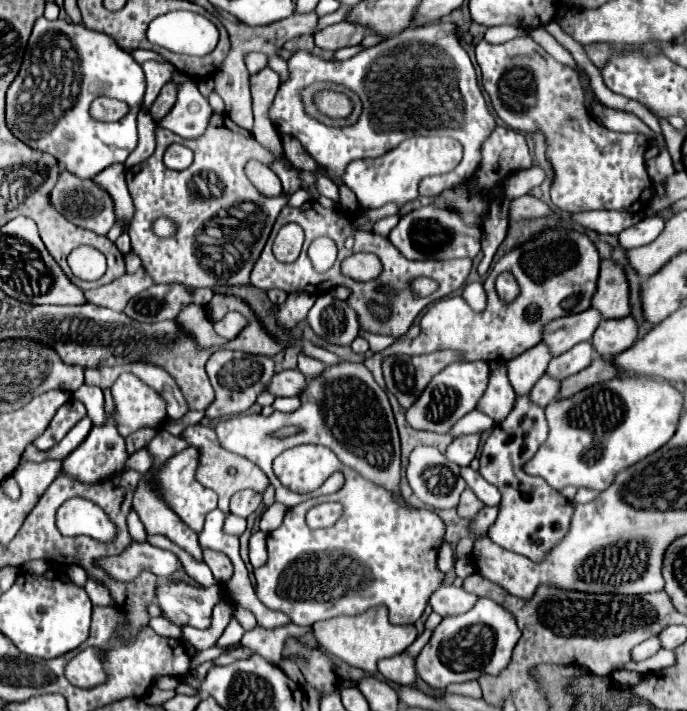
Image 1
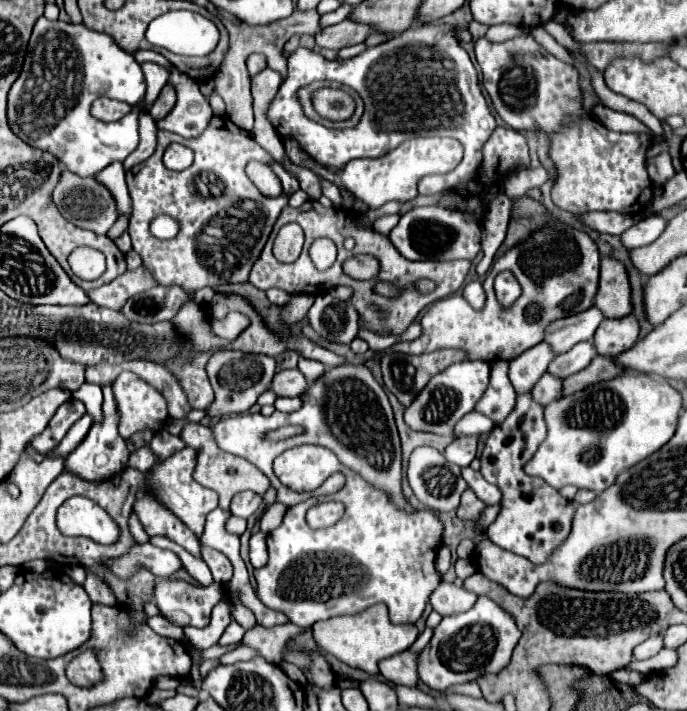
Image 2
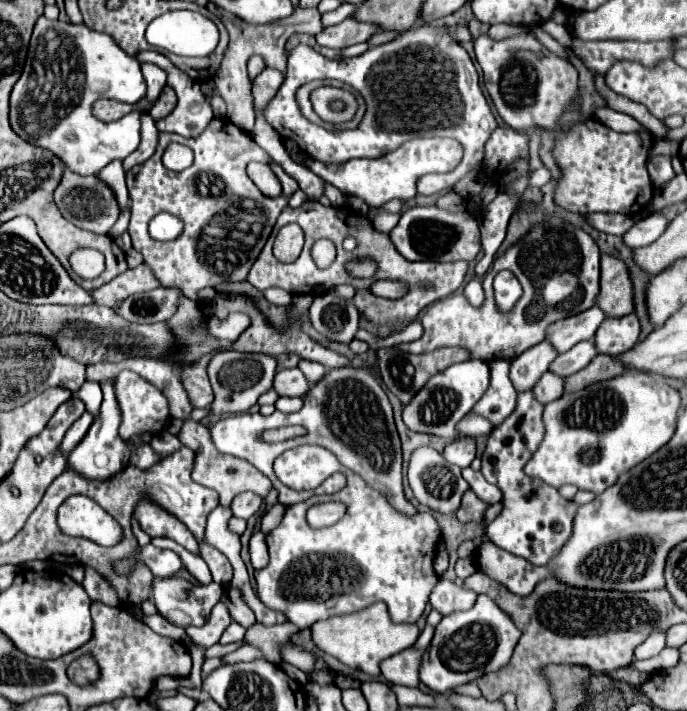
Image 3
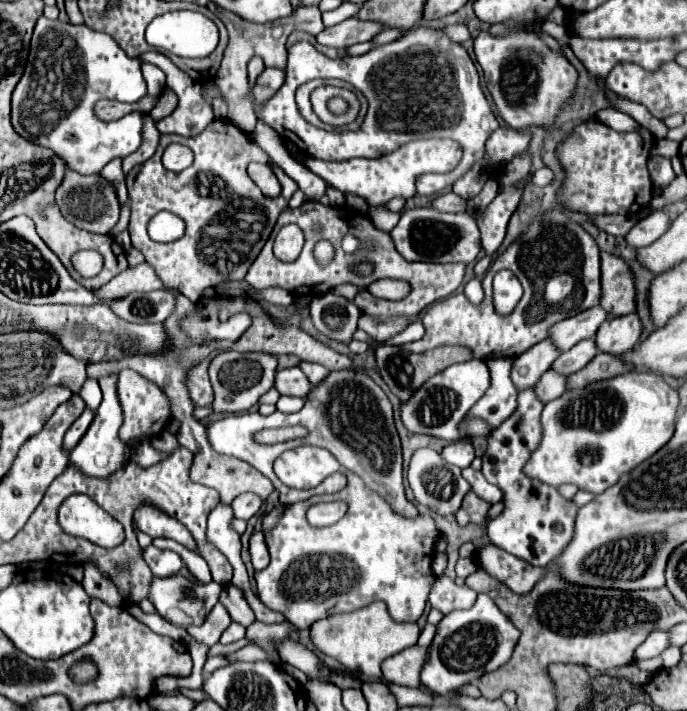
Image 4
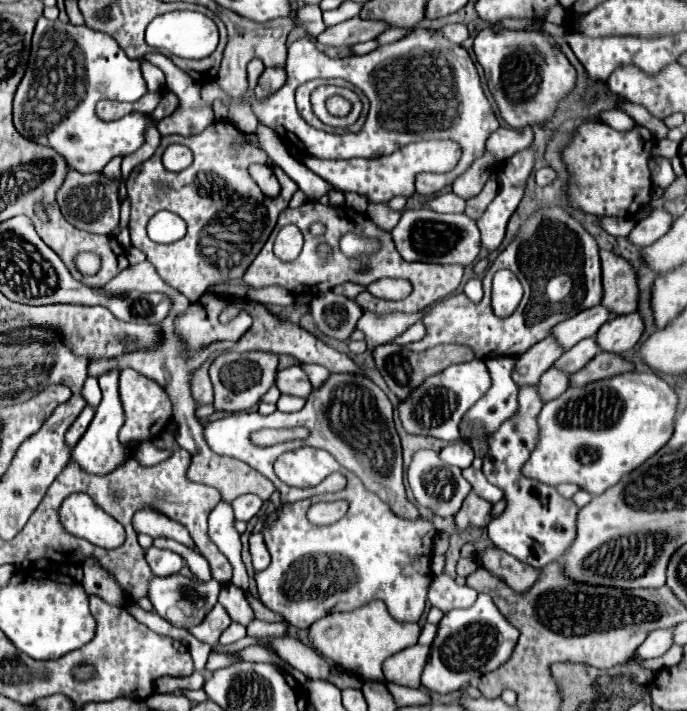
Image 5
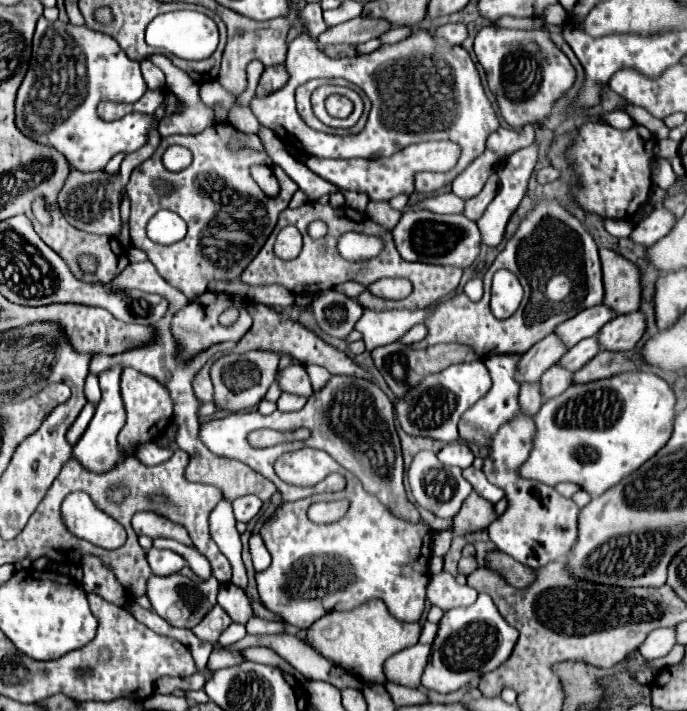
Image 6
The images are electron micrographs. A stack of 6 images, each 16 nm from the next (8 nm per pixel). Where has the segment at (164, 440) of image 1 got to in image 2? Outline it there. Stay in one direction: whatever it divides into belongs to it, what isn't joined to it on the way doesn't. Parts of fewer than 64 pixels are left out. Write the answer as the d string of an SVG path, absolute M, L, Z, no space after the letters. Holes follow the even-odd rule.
M162 430L162 432L158 432L158 434L152 438L152 442L150 442L148 446L152 446L152 452L154 452L156 456L160 456L158 460L164 460L164 458L172 456L174 452L182 450L182 448L184 448L184 442L182 442L180 438L176 438L176 436L172 436L168 430Z

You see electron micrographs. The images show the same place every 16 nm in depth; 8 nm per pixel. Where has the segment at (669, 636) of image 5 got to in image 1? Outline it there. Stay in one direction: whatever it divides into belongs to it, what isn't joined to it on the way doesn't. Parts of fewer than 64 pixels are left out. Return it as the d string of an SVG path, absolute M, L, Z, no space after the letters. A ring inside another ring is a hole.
M652 636L652 638L644 640L642 644L638 644L638 646L632 650L632 660L646 660L646 658L654 656L660 648L662 648L660 638L658 638L658 636Z

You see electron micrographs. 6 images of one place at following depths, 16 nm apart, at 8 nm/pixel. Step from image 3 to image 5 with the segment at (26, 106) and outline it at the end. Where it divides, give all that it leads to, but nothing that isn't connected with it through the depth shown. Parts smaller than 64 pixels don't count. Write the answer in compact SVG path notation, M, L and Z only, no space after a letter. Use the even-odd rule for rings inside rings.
M42 16L42 18L38 20L38 26L36 26L34 38L32 38L32 60L30 60L28 70L26 70L26 74L24 74L24 80L20 82L20 88L18 88L18 92L16 92L16 100L14 100L14 124L16 124L18 132L22 132L24 136L28 136L30 140L36 140L38 144L50 146L50 148L54 148L56 152L60 152L60 154L68 160L68 166L70 166L72 170L78 170L78 172L84 172L84 174L88 174L88 172L100 172L114 156L118 156L118 154L124 154L124 156L126 156L126 154L132 154L132 152L136 152L136 150L144 144L144 140L146 140L144 134L146 134L146 128L148 128L148 122L150 122L148 118L152 118L152 116L146 116L146 114L140 114L140 112L132 112L132 114L126 114L124 118L120 118L120 120L116 120L116 122L102 122L102 120L96 116L96 104L98 104L98 100L136 102L136 100L142 98L142 94L146 94L146 82L144 82L144 78L142 78L142 72L140 72L140 62L138 62L138 60L130 60L112 36L102 34L102 32L88 30L86 26L64 24L64 22L60 22L60 20L50 22L50 20L46 20L46 18Z

